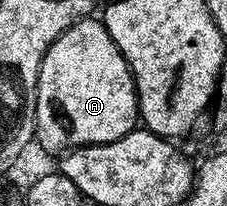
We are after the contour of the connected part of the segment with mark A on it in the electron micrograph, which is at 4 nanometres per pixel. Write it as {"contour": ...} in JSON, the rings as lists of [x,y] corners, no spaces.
{"contour":[[[100,20],[77,21],[43,55],[43,63],[37,76],[37,127],[36,144],[41,144],[49,153],[75,149],[83,145],[111,143],[127,135],[139,121],[137,111],[137,85],[127,59],[115,47],[111,35]]]}

